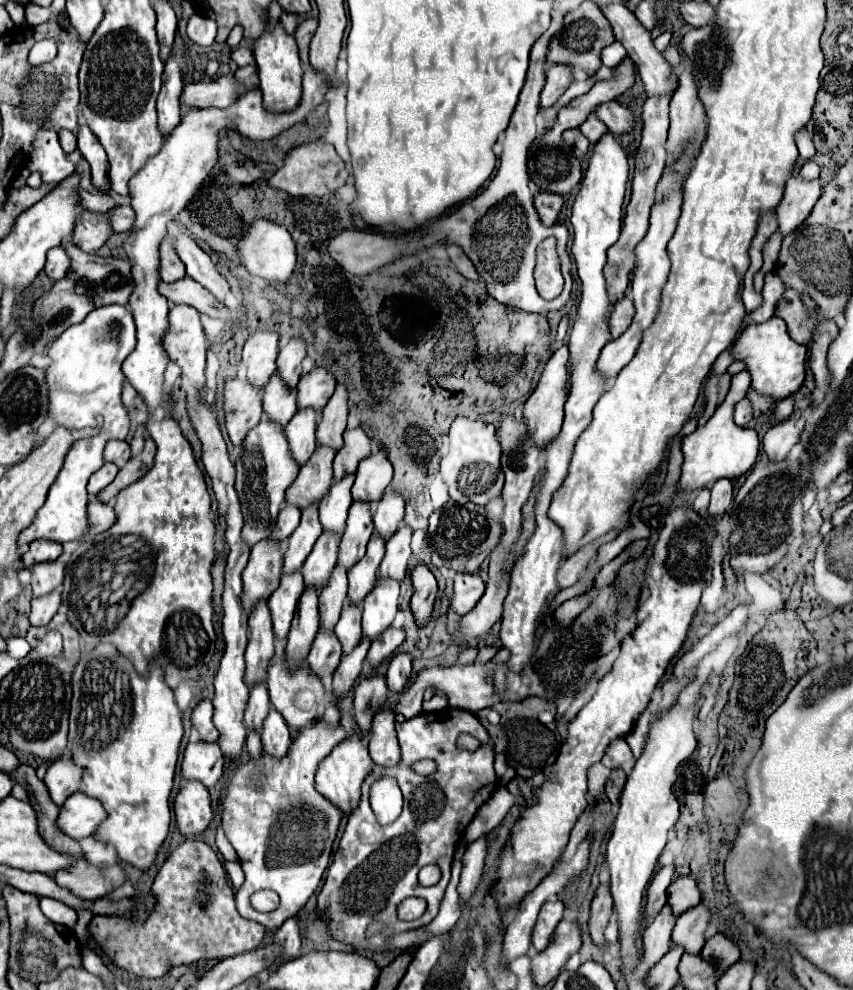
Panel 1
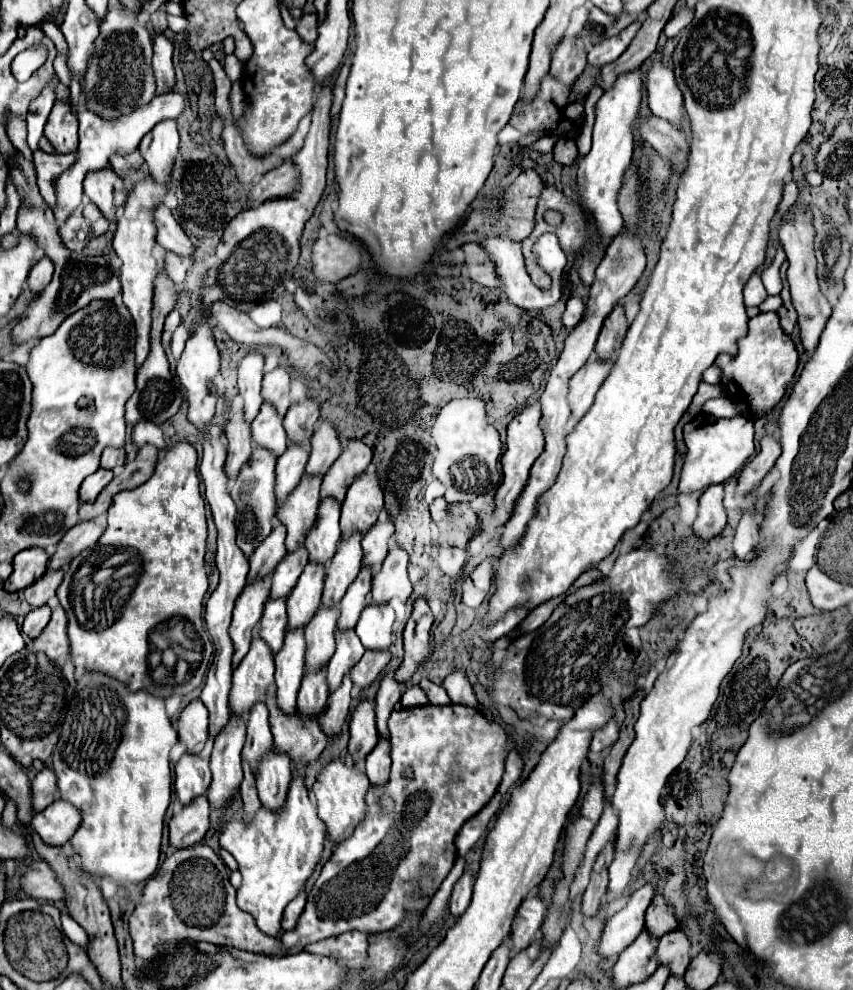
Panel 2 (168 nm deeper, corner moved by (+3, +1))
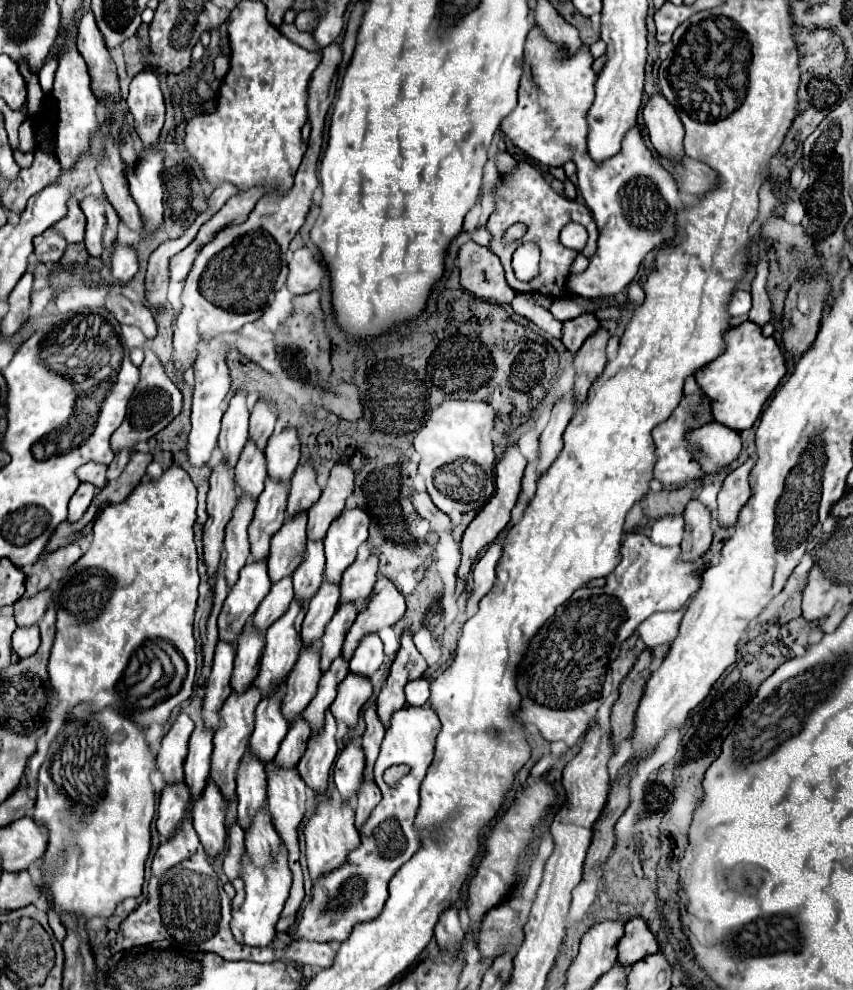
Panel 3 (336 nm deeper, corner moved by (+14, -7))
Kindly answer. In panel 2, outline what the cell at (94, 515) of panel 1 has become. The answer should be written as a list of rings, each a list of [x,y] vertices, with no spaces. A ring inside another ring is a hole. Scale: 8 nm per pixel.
[[[85,520],[75,524],[57,544],[57,552],[51,556],[47,570],[57,570],[57,568],[67,568],[69,562],[85,548],[89,548],[93,542],[99,540],[103,534],[103,528],[95,520]]]

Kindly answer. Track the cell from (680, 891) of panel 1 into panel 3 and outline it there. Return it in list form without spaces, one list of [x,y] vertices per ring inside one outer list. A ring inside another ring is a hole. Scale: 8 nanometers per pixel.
[[[632,918],[624,924],[624,936],[618,940],[616,950],[618,950],[618,962],[622,966],[632,966],[644,956],[656,954],[658,944],[652,932],[648,930],[646,922],[640,918]]]

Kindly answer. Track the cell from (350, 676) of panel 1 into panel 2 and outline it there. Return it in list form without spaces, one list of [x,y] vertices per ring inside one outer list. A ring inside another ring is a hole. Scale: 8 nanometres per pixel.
[[[347,672],[343,676],[343,682],[337,690],[333,690],[329,694],[329,700],[321,712],[321,720],[325,720],[325,732],[329,732],[329,736],[339,734],[341,724],[345,722],[345,718],[349,716],[349,706],[351,706],[351,672]]]

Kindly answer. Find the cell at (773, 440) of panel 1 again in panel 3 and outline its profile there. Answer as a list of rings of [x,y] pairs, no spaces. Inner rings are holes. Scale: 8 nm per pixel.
[[[746,460],[738,470],[732,470],[718,494],[718,522],[724,528],[730,528],[736,524],[740,508],[746,504],[750,496],[750,486],[748,486],[748,474],[754,466],[754,460]]]

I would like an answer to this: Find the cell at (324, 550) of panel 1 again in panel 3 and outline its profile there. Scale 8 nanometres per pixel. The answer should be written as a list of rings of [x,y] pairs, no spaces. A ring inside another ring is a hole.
[[[292,600],[288,612],[266,630],[266,646],[260,660],[260,672],[252,682],[262,694],[280,686],[302,650],[300,626],[304,620],[304,604]]]

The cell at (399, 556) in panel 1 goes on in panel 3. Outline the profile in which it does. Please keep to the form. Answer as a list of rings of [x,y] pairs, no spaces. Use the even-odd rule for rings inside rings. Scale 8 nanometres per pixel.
[[[380,578],[370,598],[362,604],[350,632],[346,634],[346,642],[342,648],[344,660],[350,660],[354,656],[354,650],[358,648],[362,636],[378,632],[384,626],[394,626],[404,616],[404,612],[406,612],[404,596],[388,578]]]

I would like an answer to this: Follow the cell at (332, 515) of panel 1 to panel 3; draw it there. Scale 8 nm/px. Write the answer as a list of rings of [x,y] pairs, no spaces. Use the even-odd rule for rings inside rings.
[[[308,542],[306,558],[292,574],[294,582],[294,598],[300,602],[308,602],[322,584],[324,574],[324,544],[322,542]]]

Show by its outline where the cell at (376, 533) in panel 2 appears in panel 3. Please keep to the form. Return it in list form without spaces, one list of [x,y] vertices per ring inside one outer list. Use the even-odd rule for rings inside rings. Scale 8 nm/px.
[[[370,556],[366,562],[354,562],[342,576],[340,582],[340,604],[352,602],[352,604],[362,604],[366,596],[370,596],[374,582],[376,582],[376,572],[378,572],[378,556]]]

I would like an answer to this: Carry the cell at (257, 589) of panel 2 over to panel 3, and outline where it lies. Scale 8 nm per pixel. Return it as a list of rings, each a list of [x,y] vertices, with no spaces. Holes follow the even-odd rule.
[[[222,640],[216,646],[214,662],[212,662],[212,672],[202,684],[204,698],[202,698],[202,720],[204,726],[210,730],[218,730],[220,726],[220,708],[226,702],[226,696],[230,696],[230,676],[232,676],[232,666],[234,666],[234,646],[224,644]]]

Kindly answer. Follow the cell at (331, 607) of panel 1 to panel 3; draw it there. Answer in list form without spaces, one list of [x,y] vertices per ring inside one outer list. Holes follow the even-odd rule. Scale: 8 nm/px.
[[[314,646],[302,648],[296,666],[286,678],[284,684],[284,696],[282,696],[282,716],[286,722],[294,722],[300,718],[304,708],[314,698],[314,692],[320,682],[320,652]]]

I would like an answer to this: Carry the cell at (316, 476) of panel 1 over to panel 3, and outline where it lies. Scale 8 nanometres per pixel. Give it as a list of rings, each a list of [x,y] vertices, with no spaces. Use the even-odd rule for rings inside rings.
[[[306,514],[288,520],[272,538],[268,556],[270,582],[292,576],[306,554]]]

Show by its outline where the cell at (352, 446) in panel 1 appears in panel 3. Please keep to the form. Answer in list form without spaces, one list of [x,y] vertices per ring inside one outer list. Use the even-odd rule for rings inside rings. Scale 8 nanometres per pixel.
[[[336,464],[330,472],[330,478],[328,478],[328,484],[318,500],[318,504],[314,504],[312,512],[308,512],[308,540],[324,540],[326,538],[326,532],[330,528],[330,524],[342,514],[344,510],[344,504],[346,504],[346,498],[354,492],[354,472],[350,466],[346,464]]]

